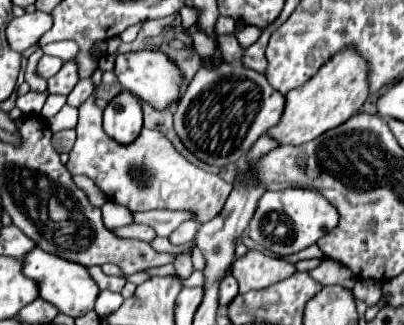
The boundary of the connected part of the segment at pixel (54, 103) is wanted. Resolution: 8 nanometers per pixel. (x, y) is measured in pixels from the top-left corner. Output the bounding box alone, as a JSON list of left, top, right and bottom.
[41,94,65,118]

